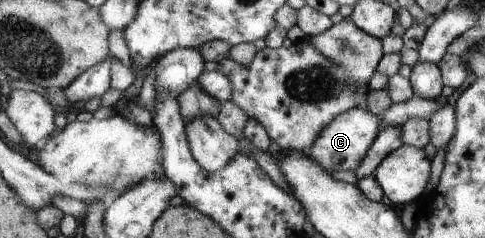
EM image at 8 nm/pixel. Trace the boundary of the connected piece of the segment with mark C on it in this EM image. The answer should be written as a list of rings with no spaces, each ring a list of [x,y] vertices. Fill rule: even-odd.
[[[364,107],[351,108],[347,112],[337,114],[327,126],[323,126],[315,142],[303,152],[331,173],[340,170],[353,171],[363,162],[363,158],[367,158],[367,150],[374,144],[381,128],[382,123],[379,122],[379,116]]]

